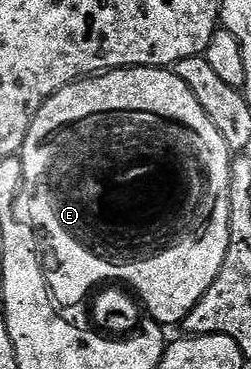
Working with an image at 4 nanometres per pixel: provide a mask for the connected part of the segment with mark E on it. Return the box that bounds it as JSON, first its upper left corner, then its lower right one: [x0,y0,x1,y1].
[21,67,233,325]

